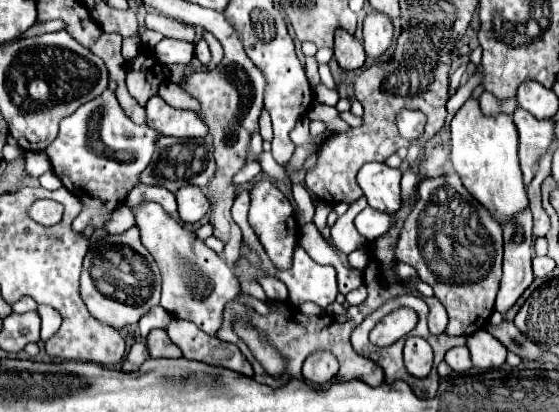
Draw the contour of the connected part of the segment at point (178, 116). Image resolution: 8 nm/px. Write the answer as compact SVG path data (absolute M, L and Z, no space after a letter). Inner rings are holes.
M159 95L147 101L145 111L147 111L147 125L157 129L161 135L205 137L209 131L207 125L193 111L173 109Z

